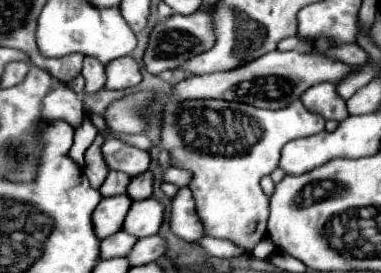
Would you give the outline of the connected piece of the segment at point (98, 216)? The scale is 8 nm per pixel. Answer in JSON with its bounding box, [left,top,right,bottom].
[94,195,132,239]

